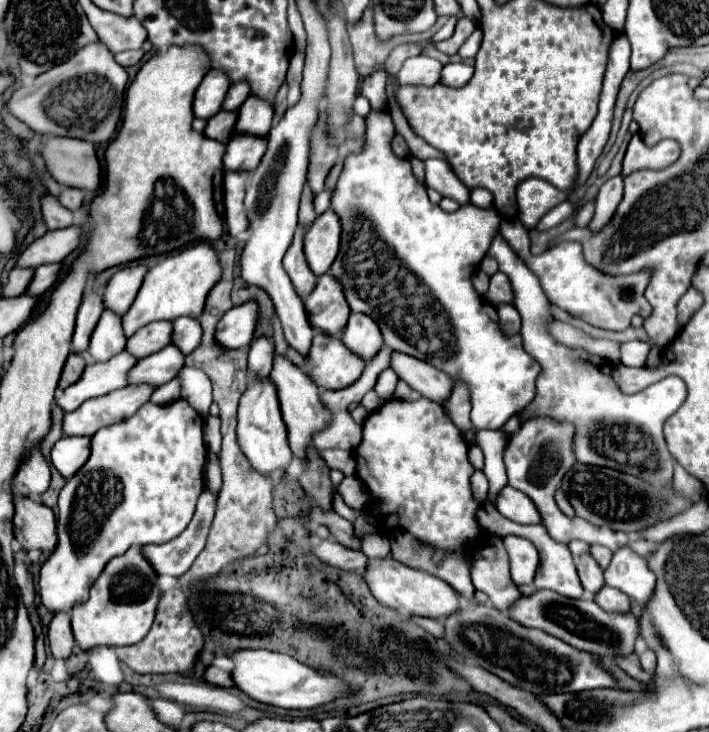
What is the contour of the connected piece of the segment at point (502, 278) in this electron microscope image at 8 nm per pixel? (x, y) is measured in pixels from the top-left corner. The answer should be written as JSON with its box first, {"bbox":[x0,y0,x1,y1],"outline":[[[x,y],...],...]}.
{"bbox":[486,272,514,304],"outline":[[[496,272],[492,278],[490,278],[490,290],[486,292],[486,298],[488,302],[492,304],[502,304],[502,302],[512,302],[514,300],[514,294],[512,294],[512,288],[510,288],[510,280],[504,272]]]}

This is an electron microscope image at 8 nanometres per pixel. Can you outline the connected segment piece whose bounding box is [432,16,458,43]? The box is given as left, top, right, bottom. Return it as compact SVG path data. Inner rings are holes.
M451 16L448 22L432 37L432 42L440 42L452 36L458 18Z

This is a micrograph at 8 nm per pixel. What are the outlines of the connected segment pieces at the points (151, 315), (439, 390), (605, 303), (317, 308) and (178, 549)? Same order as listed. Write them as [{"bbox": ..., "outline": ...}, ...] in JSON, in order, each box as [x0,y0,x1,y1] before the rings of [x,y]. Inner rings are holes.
[{"bbox":[124,242,220,338],"outline":[[[193,242],[171,252],[172,254],[164,253],[140,260],[140,264],[148,266],[150,272],[146,274],[134,304],[124,314],[126,338],[130,338],[136,330],[156,320],[176,320],[180,316],[198,318],[204,310],[204,302],[210,290],[220,282],[220,256],[210,242]]]},{"bbox":[392,352,454,404],"outline":[[[394,352],[392,370],[398,374],[398,378],[406,380],[408,386],[418,390],[424,398],[428,398],[432,402],[444,404],[444,402],[448,402],[448,398],[452,394],[454,380],[446,372],[434,368],[432,364],[428,364],[424,360]]]},{"bbox":[499,219,652,330],"outline":[[[503,219],[499,229],[512,250],[526,262],[526,266],[532,272],[538,274],[538,278],[544,286],[544,292],[550,296],[550,302],[554,306],[570,312],[572,316],[586,320],[592,326],[606,328],[606,330],[626,330],[630,326],[630,320],[634,314],[640,314],[642,318],[648,318],[652,314],[652,306],[644,298],[644,290],[650,282],[652,272],[642,270],[642,272],[628,274],[628,276],[604,274],[584,260],[578,242],[560,242],[560,246],[554,246],[554,248],[546,250],[544,254],[532,256],[529,231],[519,219]],[[622,286],[624,286],[624,290],[632,290],[632,294],[634,294],[632,300],[622,300]]]},{"bbox":[306,272,350,334],"outline":[[[330,272],[318,278],[314,292],[306,298],[306,312],[314,328],[338,334],[350,316],[350,306],[344,296],[344,286]]]},{"bbox":[142,490,216,576],"outline":[[[204,490],[202,496],[198,498],[192,522],[180,536],[160,546],[144,546],[142,554],[156,570],[156,574],[182,576],[184,572],[190,570],[196,556],[206,546],[206,536],[214,518],[214,508],[216,508],[216,496]]]}]

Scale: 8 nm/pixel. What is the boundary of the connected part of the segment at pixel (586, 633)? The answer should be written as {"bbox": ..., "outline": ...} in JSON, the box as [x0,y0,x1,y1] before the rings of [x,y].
{"bbox":[508,590,638,658],"outline":[[[534,590],[530,596],[518,598],[508,610],[516,622],[528,628],[544,630],[564,642],[572,642],[578,650],[592,654],[608,654],[610,658],[634,652],[634,640],[638,634],[638,622],[632,614],[608,614],[596,606],[594,600],[572,600],[556,594],[554,590]]]}

